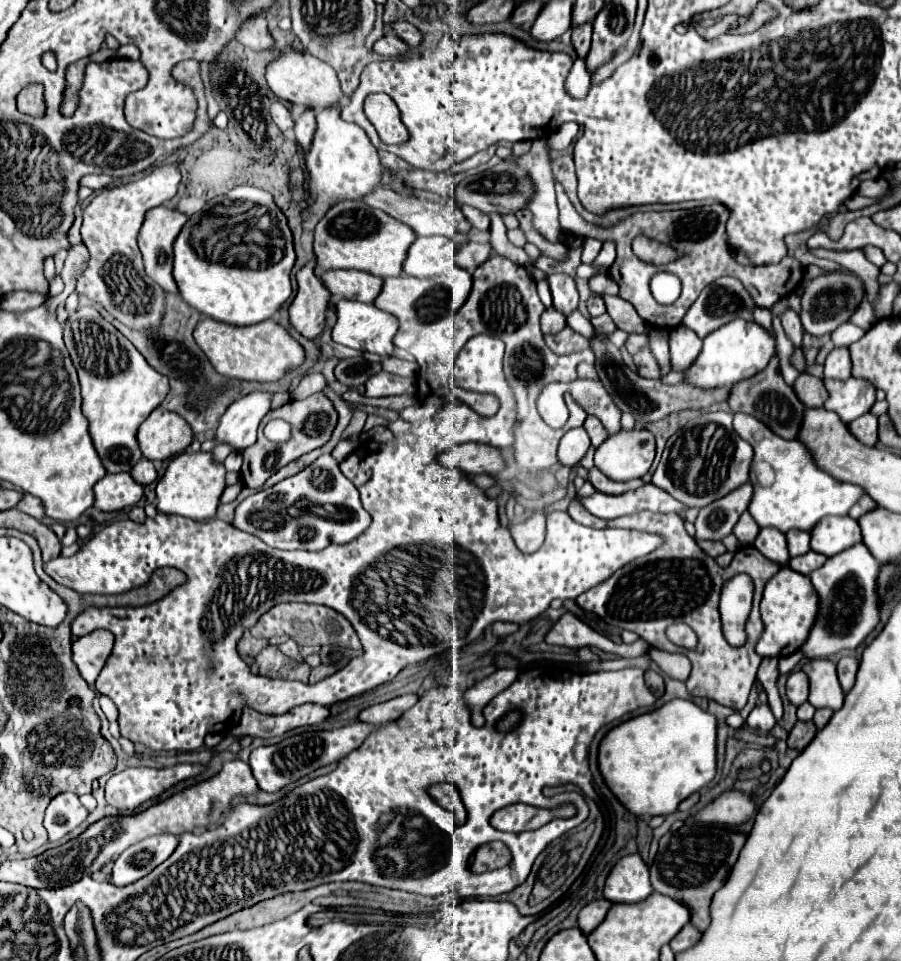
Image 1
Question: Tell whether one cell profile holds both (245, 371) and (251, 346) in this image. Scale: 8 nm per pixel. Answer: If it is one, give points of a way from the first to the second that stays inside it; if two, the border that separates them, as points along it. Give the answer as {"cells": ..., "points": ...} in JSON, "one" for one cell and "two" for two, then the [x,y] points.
{"cells":"one","points":[[252,359]]}

